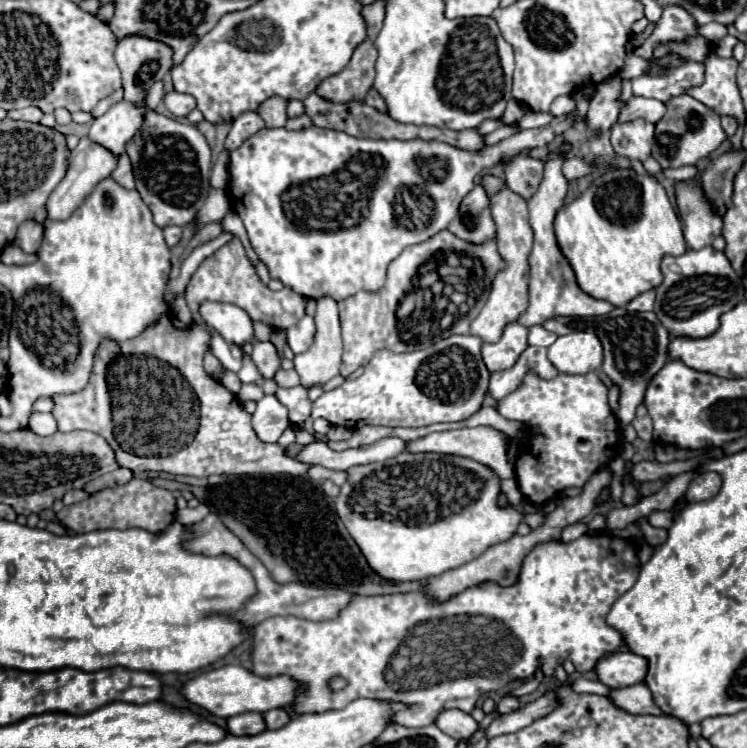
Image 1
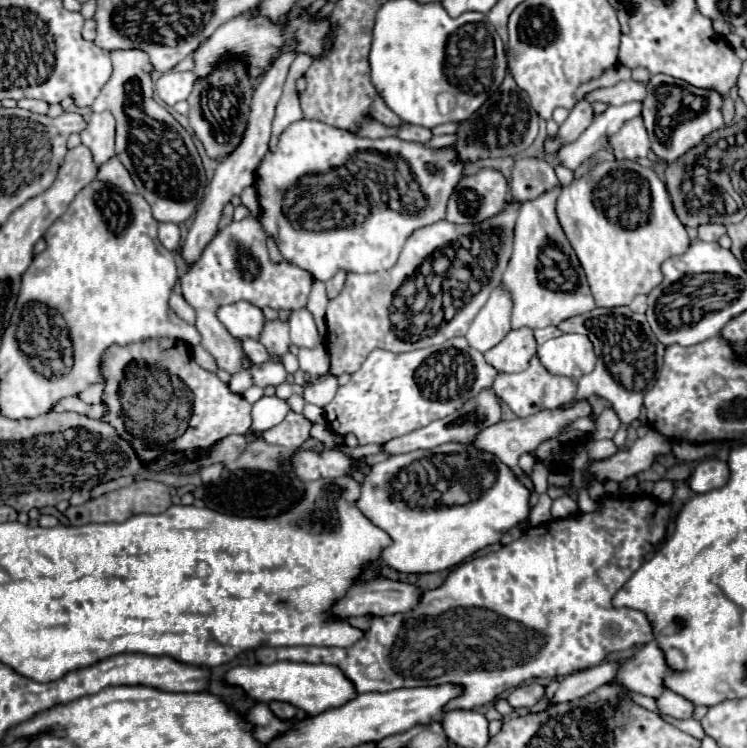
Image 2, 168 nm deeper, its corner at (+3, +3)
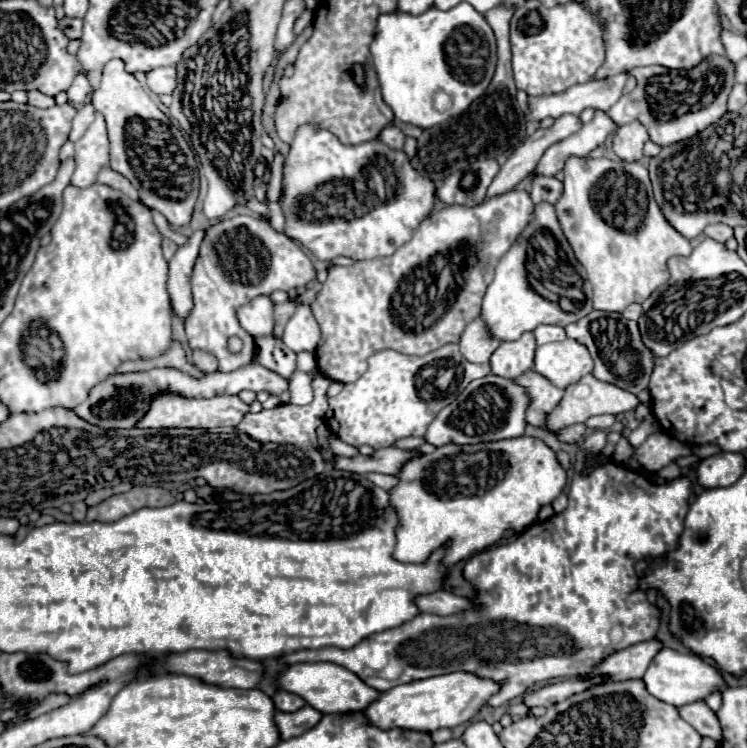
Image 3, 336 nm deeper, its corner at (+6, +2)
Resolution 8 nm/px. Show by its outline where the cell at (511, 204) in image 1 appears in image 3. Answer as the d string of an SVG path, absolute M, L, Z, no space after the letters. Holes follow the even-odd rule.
M482 316L472 320L466 326L466 330L462 332L462 338L460 338L460 352L470 362L488 362L492 352L498 346L500 346L500 340L490 334Z

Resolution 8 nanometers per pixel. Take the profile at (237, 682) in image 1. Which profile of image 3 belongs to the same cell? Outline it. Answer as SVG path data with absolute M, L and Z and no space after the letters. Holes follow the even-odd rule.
M314 662L314 664L292 664L278 676L278 686L290 694L298 694L304 698L308 706L322 714L336 714L336 712L360 712L372 700L378 698L380 692L366 686L354 672L346 670L344 666L332 662Z

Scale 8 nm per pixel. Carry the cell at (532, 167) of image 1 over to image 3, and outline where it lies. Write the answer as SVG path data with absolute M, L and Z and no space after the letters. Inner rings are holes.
M534 176L532 178L530 198L534 204L540 204L540 202L554 204L560 196L562 196L562 182L558 182L554 176Z

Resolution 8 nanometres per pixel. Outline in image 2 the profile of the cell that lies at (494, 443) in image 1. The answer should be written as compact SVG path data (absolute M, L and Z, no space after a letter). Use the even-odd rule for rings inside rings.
M583 399L583 401L577 401L577 403L571 405L571 407L555 407L555 409L539 411L537 415L525 417L525 419L501 421L501 423L497 423L497 425L493 425L493 427L483 429L483 431L477 435L475 443L471 443L471 445L475 445L475 447L481 449L481 451L495 453L495 455L497 455L505 465L509 465L509 467L511 467L511 469L523 479L523 483L533 491L533 483L531 483L531 479L525 477L525 475L521 473L521 469L517 467L517 459L519 459L519 455L523 455L523 453L527 453L527 451L533 453L541 443L545 443L545 441L557 437L559 433L563 433L563 431L565 431L575 419L579 419L579 417L589 417L591 411L593 411L591 403L589 403L587 399Z

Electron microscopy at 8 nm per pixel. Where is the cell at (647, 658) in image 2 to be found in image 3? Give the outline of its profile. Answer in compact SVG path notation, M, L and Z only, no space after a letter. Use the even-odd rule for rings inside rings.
M662 648L654 656L654 660L650 662L642 680L646 684L646 690L652 696L656 696L658 700L672 704L672 706L682 706L682 704L690 704L694 700L704 700L710 692L716 692L724 686L724 678L718 676L718 670L714 666L710 666L708 662L704 662L702 658L698 658L694 654L682 654L672 648Z

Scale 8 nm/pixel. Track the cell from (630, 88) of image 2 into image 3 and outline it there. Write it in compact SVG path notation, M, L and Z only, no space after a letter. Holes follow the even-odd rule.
M626 74L594 80L590 84L576 84L558 96L530 96L530 116L526 120L544 120L546 116L558 118L562 114L580 114L584 108L608 110L622 96Z

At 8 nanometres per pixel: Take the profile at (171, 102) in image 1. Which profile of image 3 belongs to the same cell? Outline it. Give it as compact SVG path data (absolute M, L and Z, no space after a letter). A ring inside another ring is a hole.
M156 68L154 72L146 74L146 82L148 88L158 96L172 94L176 88L176 68Z

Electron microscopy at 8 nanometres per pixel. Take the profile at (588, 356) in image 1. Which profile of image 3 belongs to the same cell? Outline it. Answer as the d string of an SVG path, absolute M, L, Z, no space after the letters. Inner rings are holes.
M566 338L536 348L534 370L546 376L552 384L566 388L592 372L592 360L586 346Z

